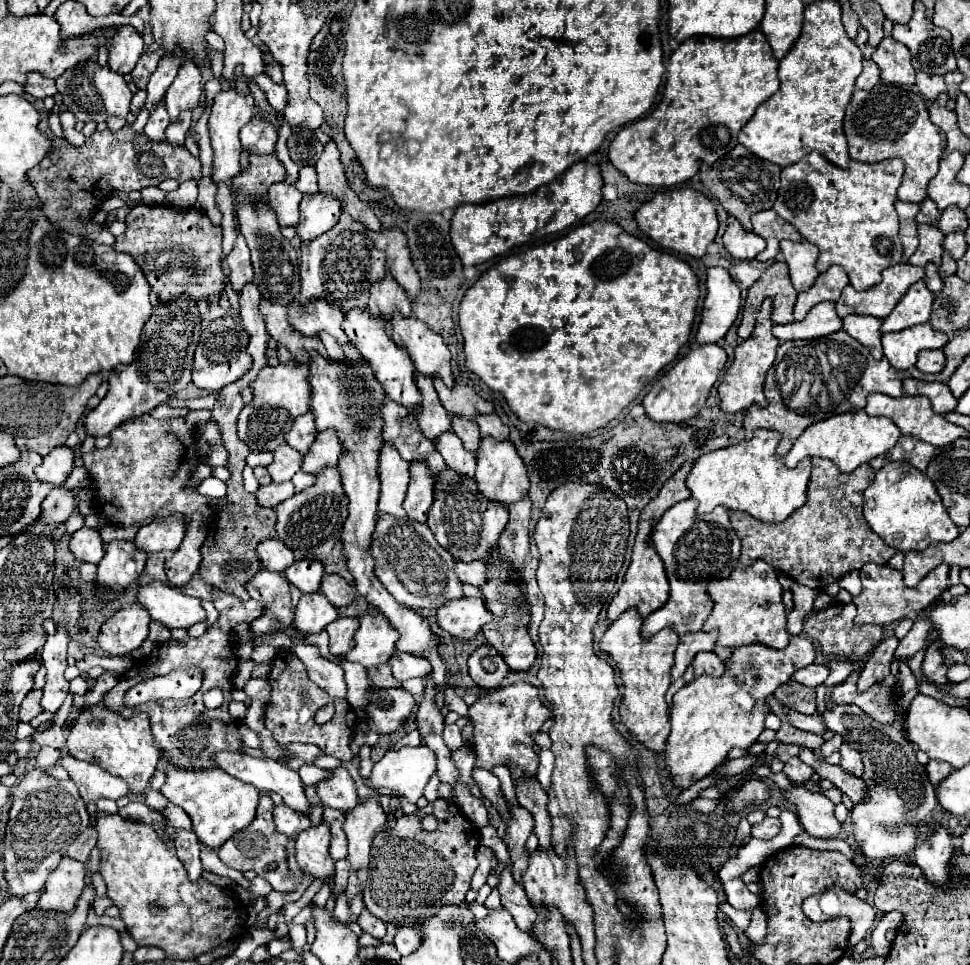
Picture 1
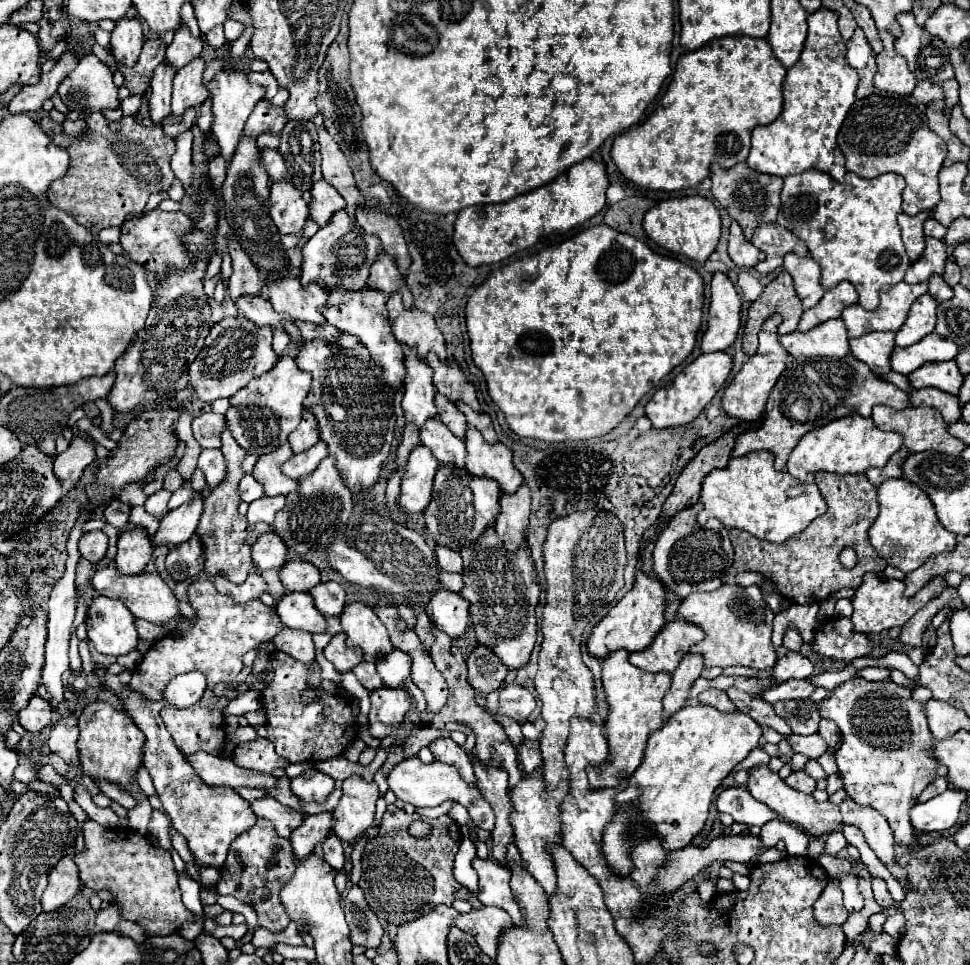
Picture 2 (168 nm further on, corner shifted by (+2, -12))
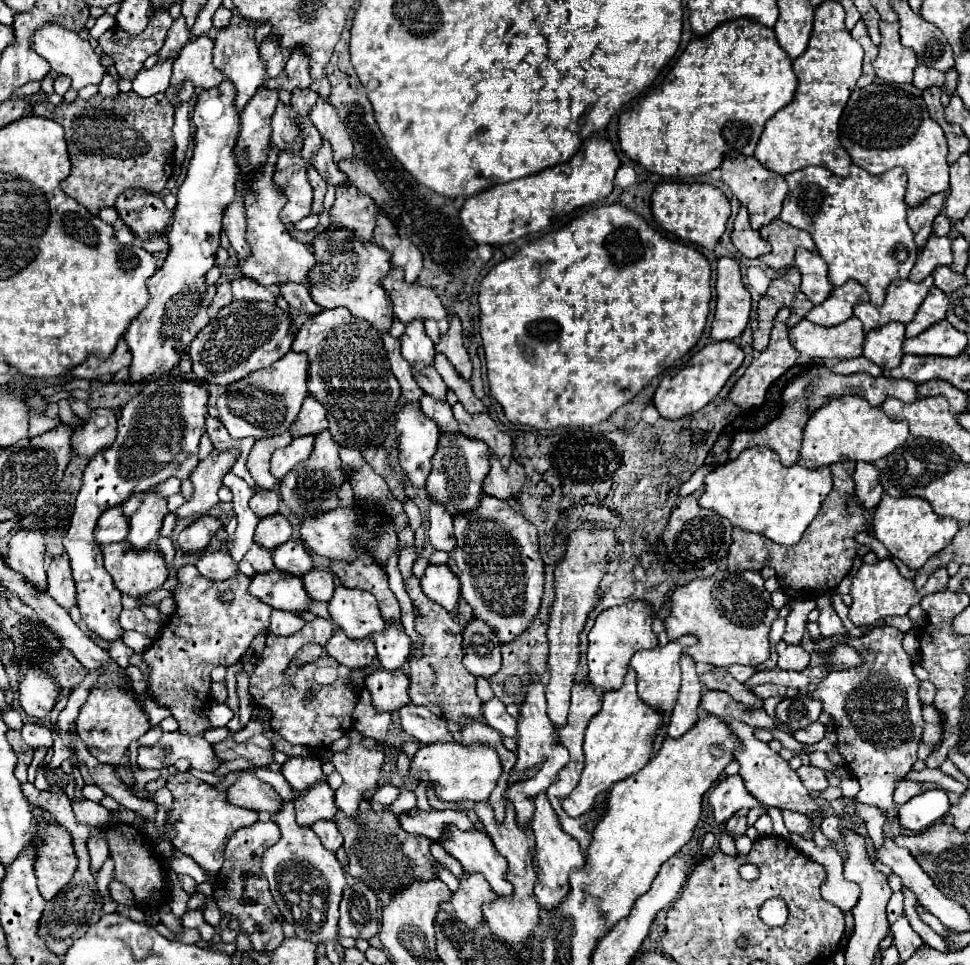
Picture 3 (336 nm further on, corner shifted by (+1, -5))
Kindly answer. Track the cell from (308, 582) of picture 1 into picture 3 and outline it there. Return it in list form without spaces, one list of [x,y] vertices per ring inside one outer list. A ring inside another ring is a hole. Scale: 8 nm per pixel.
[[[291,537],[287,543],[283,543],[283,547],[275,547],[275,551],[271,551],[271,555],[273,555],[273,563],[279,571],[287,571],[287,573],[299,577],[299,575],[307,573],[309,569],[313,569],[313,561],[297,537]]]

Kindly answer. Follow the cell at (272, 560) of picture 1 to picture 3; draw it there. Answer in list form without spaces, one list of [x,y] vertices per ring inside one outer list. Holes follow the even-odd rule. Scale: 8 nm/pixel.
[[[281,513],[271,515],[267,519],[261,519],[255,531],[255,541],[267,549],[275,549],[291,539],[291,523]]]

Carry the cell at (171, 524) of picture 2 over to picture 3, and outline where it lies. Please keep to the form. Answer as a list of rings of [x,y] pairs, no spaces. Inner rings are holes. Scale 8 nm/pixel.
[[[213,449],[201,463],[199,467],[191,473],[191,481],[195,485],[195,495],[193,501],[187,501],[185,505],[179,507],[177,517],[191,517],[191,515],[203,515],[211,507],[219,503],[217,491],[223,485],[223,475],[233,469],[235,459],[239,457],[237,449],[229,451],[217,451]]]

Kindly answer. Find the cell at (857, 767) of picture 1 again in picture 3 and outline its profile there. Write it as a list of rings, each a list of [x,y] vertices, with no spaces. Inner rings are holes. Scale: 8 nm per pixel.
[[[885,625],[885,627],[875,627],[857,639],[851,635],[843,635],[843,637],[821,637],[817,643],[813,643],[813,651],[823,661],[829,661],[827,653],[839,643],[851,645],[863,657],[863,663],[859,667],[851,667],[851,669],[837,671],[837,669],[831,669],[831,665],[829,665],[829,675],[819,681],[819,685],[813,691],[813,697],[819,699],[823,703],[823,711],[833,717],[835,733],[837,733],[837,749],[843,755],[849,771],[861,783],[861,791],[855,799],[859,803],[875,805],[875,807],[887,811],[889,819],[893,819],[897,815],[893,791],[895,791],[897,783],[903,779],[903,775],[909,773],[913,763],[917,761],[917,745],[919,745],[921,733],[923,733],[921,699],[917,695],[919,679],[913,675],[911,659],[903,651],[901,639],[903,639],[903,633],[899,629]]]

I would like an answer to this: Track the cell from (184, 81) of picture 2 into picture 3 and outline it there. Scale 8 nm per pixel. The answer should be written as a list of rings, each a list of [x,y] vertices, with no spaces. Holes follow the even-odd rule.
[[[205,33],[197,39],[191,39],[173,63],[171,83],[181,85],[185,81],[193,81],[193,85],[199,89],[211,89],[223,81],[223,73],[213,67],[211,35]]]

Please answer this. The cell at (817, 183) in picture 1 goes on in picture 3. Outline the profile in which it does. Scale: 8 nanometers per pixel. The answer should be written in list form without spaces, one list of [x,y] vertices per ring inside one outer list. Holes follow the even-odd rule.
[[[851,165],[849,177],[835,177],[823,167],[807,167],[785,177],[789,193],[783,201],[783,211],[779,219],[785,223],[811,233],[819,255],[829,265],[829,281],[839,287],[849,279],[859,281],[871,297],[875,307],[881,307],[885,301],[885,291],[893,279],[907,279],[909,271],[917,261],[917,247],[913,241],[913,231],[907,225],[907,205],[905,189],[907,175],[901,167],[895,167],[883,175],[869,175],[865,169]]]

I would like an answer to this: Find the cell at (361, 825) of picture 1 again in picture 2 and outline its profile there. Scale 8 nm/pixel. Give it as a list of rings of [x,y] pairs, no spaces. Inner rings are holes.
[[[360,776],[344,780],[342,798],[334,808],[334,832],[348,846],[354,846],[368,828],[374,826],[376,800],[380,798],[376,782],[364,782]]]

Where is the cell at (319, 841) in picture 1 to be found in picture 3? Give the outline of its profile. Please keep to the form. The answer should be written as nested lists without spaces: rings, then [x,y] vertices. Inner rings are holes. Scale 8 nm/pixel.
[[[323,779],[323,783],[315,783],[311,791],[299,793],[295,799],[295,811],[301,825],[311,825],[319,819],[333,819],[337,813],[335,791],[329,787],[327,779]]]

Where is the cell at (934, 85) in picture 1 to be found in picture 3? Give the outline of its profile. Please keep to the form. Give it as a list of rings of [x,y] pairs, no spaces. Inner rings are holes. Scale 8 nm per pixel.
[[[917,65],[915,67],[915,79],[913,79],[913,85],[919,87],[919,89],[927,89],[931,85],[943,85],[943,73],[937,71],[937,69],[931,69],[927,65]]]

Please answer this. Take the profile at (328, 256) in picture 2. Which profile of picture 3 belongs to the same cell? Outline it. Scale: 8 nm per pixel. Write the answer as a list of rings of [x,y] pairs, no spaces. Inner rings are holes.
[[[345,183],[337,189],[337,199],[331,207],[331,227],[347,227],[361,239],[371,239],[375,229],[377,207],[363,195],[355,191],[351,183]]]

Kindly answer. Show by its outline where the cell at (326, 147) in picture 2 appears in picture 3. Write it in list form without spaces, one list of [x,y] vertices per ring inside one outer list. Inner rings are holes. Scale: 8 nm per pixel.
[[[319,97],[317,103],[309,111],[309,117],[311,117],[313,125],[317,127],[317,131],[321,133],[321,137],[331,143],[335,163],[339,163],[341,159],[353,157],[353,143],[347,135],[347,129],[343,125],[343,121],[339,119],[335,107],[331,107],[329,101]]]

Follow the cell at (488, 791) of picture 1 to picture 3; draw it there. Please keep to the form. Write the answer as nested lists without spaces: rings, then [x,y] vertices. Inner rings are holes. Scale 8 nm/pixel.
[[[413,703],[399,709],[403,729],[415,737],[419,743],[437,743],[437,741],[453,741],[445,721],[427,711],[427,707],[417,707]]]

